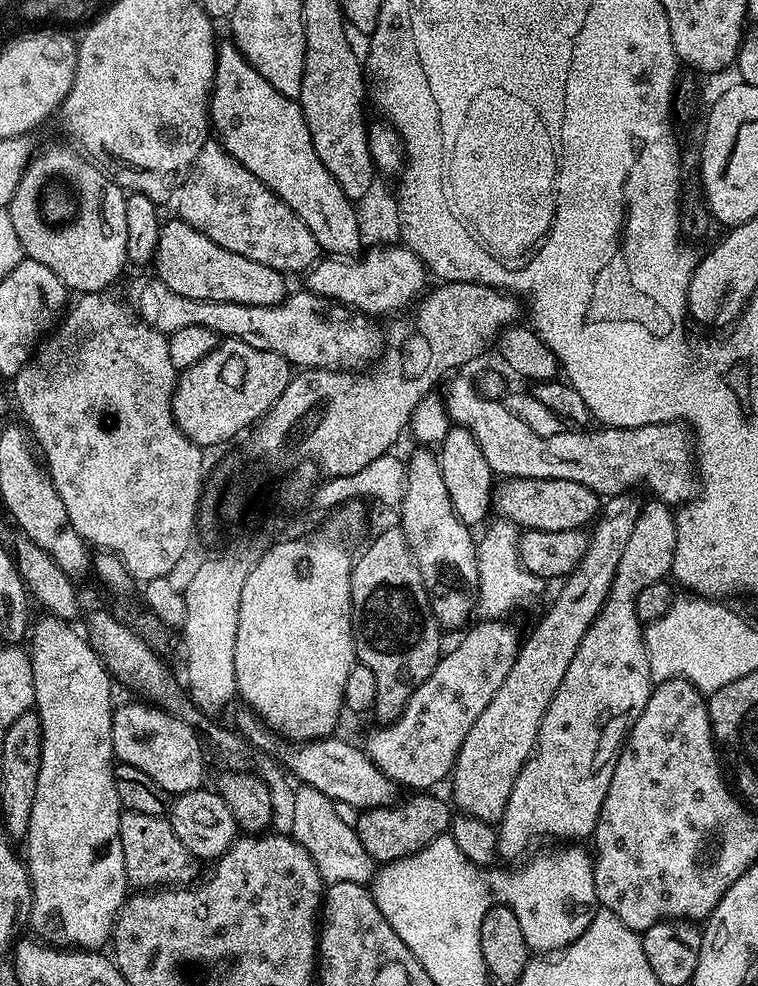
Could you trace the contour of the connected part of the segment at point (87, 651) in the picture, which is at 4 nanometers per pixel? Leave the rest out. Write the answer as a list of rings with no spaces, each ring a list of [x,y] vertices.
[[[51,614],[41,617],[30,628],[32,681],[36,695],[34,711],[42,726],[42,758],[38,770],[38,790],[34,794],[26,837],[28,880],[32,883],[28,920],[37,932],[33,933],[53,946],[67,946],[72,950],[100,950],[103,944],[105,947],[109,943],[116,913],[124,905],[130,888],[122,858],[122,809],[116,793],[112,754],[114,680],[88,640],[80,632],[79,636],[71,628],[71,623]]]

